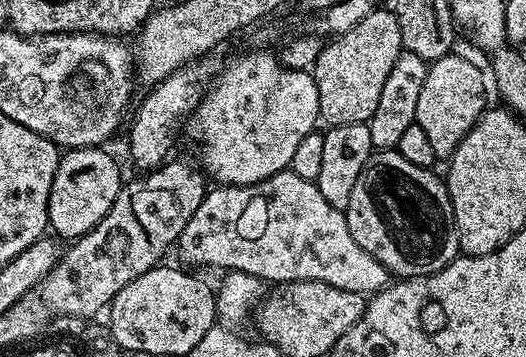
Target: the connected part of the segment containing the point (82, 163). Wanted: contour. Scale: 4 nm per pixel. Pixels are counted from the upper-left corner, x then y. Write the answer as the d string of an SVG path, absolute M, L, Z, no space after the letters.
M79 146L67 149L59 157L56 176L52 176L52 192L48 196L49 229L55 230L53 233L59 239L82 238L89 230L96 228L100 220L104 220L122 185L124 177L118 171L118 162L106 148Z

